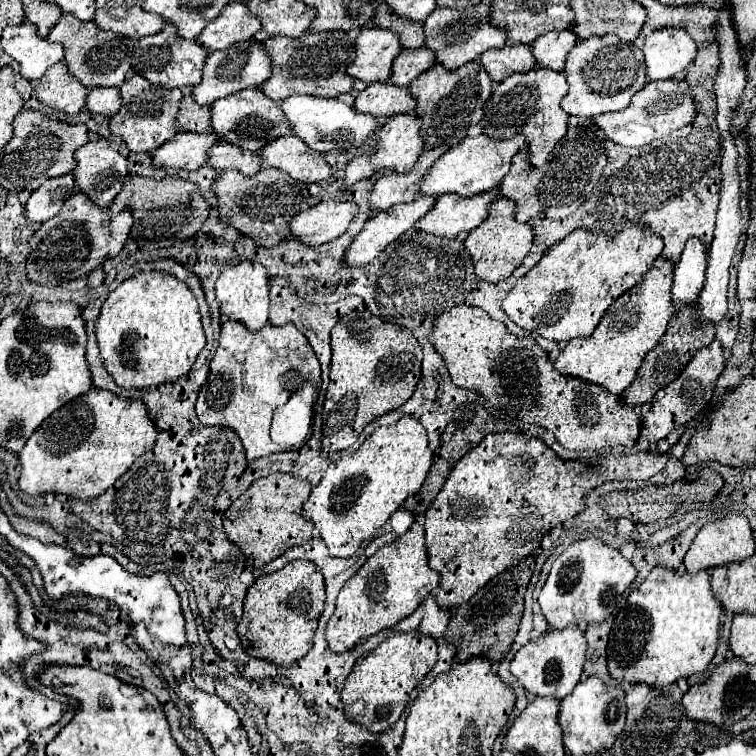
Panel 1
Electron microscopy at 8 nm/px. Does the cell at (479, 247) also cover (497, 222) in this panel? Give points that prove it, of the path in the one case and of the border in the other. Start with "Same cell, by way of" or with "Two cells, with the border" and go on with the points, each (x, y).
Same cell, by way of (485, 228)

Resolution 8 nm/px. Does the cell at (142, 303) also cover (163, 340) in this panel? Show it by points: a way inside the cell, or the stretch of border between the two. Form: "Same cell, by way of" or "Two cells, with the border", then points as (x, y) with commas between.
Same cell, by way of (151, 323)

